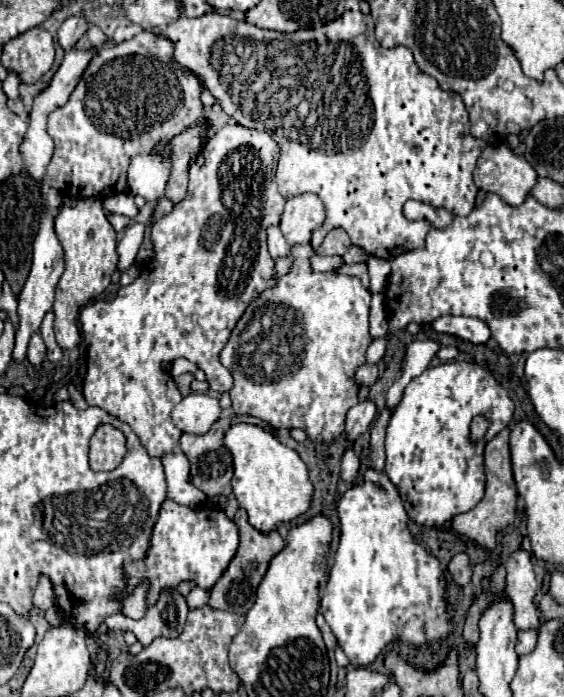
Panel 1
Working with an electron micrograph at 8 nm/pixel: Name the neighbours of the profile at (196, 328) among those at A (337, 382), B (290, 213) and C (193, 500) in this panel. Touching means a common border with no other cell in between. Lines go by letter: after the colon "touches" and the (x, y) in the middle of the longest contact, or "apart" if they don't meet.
A: touches (233, 329)
B: touches (283, 212)
C: touches (169, 453)

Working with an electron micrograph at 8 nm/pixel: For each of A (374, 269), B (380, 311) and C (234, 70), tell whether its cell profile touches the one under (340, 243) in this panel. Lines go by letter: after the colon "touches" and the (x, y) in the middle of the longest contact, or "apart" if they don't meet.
A: apart
B: apart
C: touches (334, 229)

